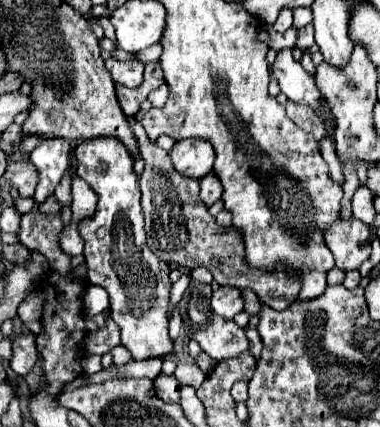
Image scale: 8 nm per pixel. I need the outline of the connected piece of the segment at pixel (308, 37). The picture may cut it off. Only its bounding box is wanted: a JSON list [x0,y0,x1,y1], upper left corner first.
[296,26,315,49]

